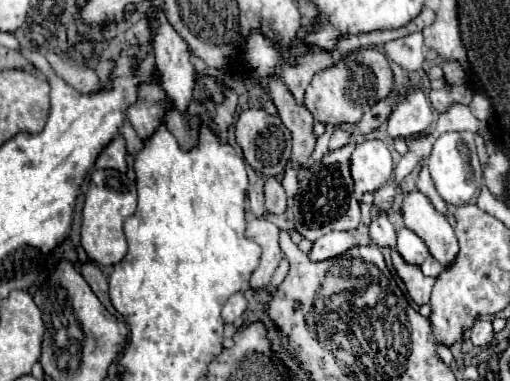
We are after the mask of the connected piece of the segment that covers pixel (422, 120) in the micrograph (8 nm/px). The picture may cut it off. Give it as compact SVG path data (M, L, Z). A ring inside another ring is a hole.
M412 86L410 94L398 104L394 104L394 110L388 118L388 134L392 138L398 136L412 136L420 134L424 128L428 128L432 122L432 104L428 96L422 92L422 88Z

